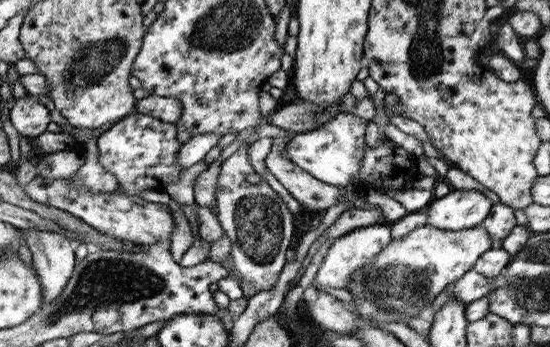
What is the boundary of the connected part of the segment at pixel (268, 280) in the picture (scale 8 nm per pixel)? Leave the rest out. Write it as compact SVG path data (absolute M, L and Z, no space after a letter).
M258 127L240 148L220 167L216 185L215 203L217 217L232 243L230 258L235 269L247 281L254 283L258 291L269 291L275 287L285 263L285 251L293 239L294 216L279 195L271 189L265 179L255 171L248 160L248 145L258 140Z

